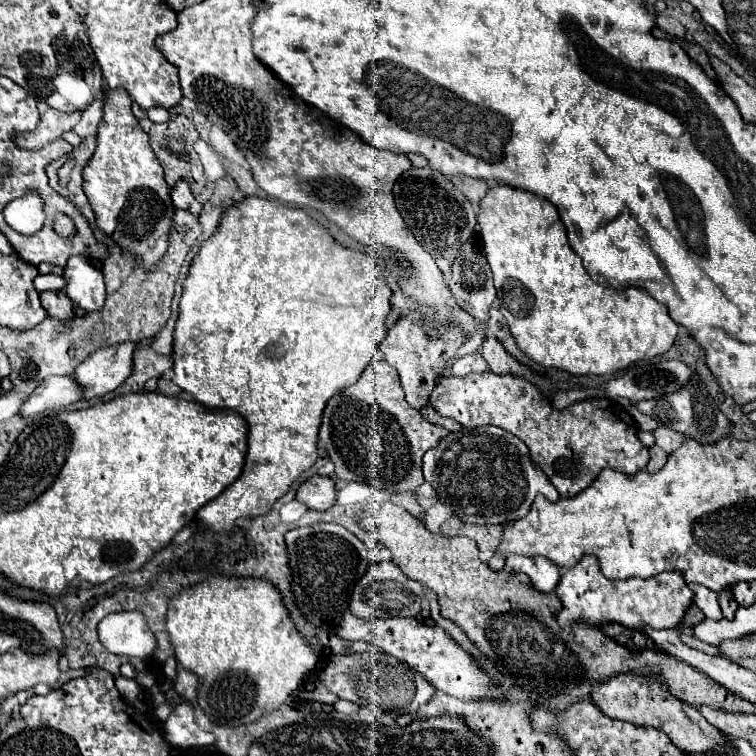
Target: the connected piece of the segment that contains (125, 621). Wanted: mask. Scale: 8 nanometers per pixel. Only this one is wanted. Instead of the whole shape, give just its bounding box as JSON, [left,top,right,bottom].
[98,612,156,658]

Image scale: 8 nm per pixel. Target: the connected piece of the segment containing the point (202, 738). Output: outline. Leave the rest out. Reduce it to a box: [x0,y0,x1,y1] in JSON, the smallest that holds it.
[164,704,214,748]

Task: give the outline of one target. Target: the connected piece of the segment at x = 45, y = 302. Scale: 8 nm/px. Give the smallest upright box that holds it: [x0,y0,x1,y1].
[40,290,74,320]

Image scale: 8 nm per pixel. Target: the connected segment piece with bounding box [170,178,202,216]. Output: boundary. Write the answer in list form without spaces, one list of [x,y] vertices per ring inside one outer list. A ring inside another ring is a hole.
[[[182,178],[180,182],[176,182],[176,186],[174,186],[172,192],[170,192],[170,198],[172,198],[172,202],[174,202],[176,208],[188,210],[188,212],[192,212],[192,214],[196,214],[196,216],[198,216],[200,210],[202,210],[202,204],[194,198],[192,186],[190,186],[190,182],[188,182],[186,178]]]

